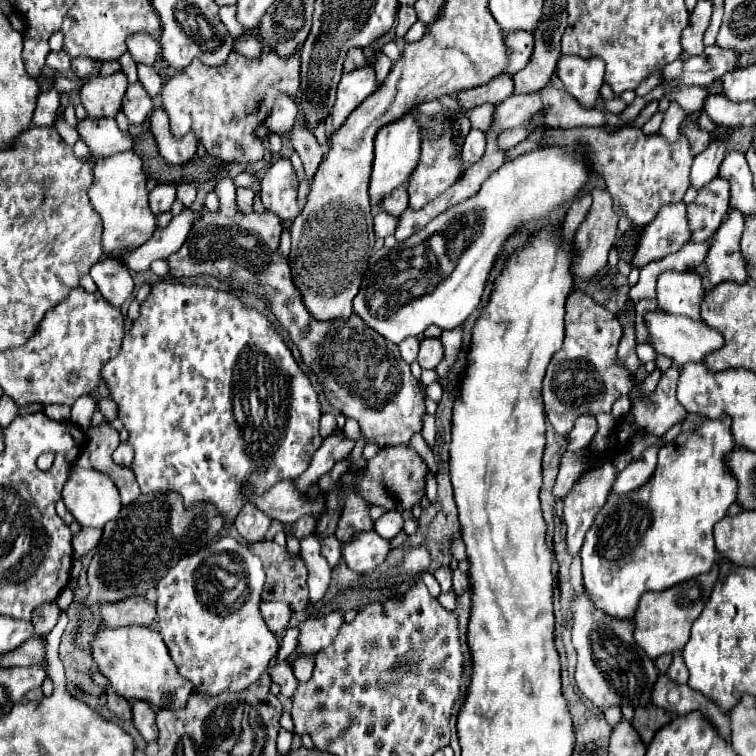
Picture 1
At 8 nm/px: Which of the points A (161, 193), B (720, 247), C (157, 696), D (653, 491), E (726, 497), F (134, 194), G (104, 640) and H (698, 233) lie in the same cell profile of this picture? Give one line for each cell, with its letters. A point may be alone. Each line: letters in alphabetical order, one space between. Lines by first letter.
A
B
C G
D E
F
H

